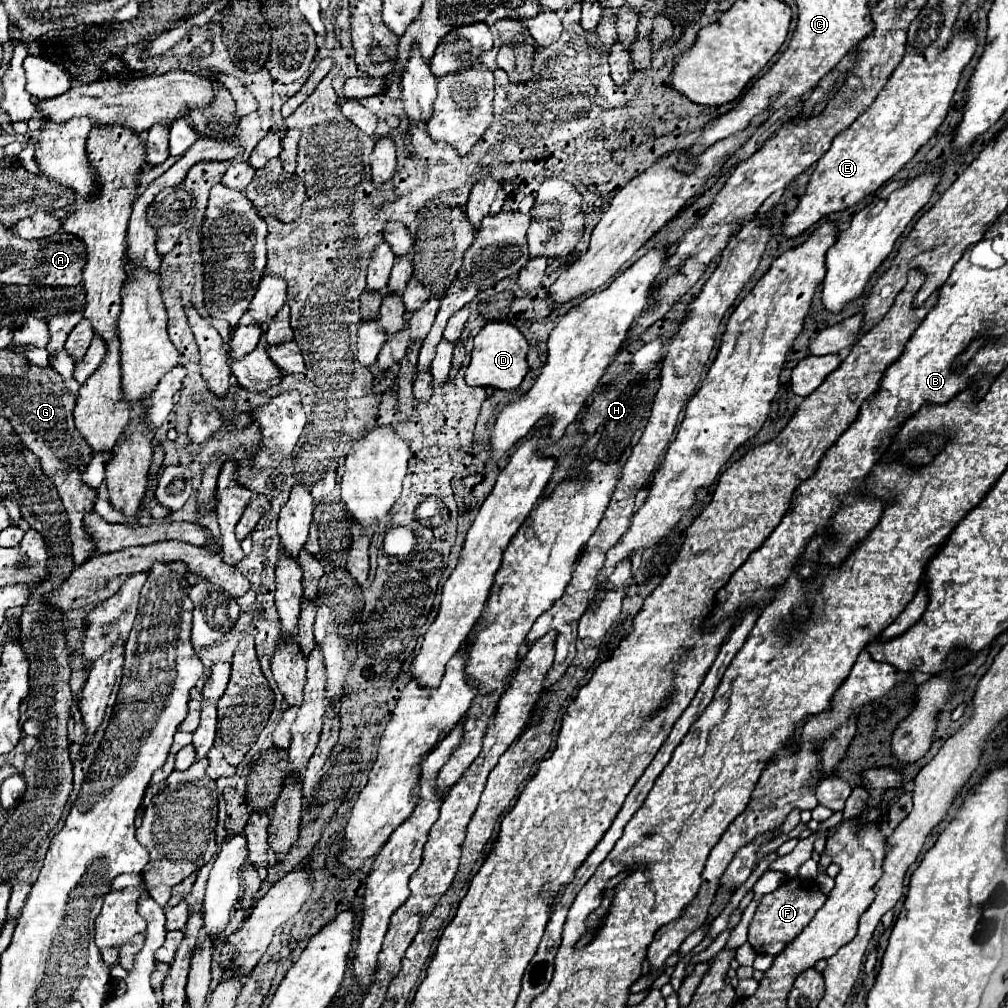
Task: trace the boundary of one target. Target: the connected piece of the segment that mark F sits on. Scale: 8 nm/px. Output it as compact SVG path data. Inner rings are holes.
M802 877L786 879L774 893L764 895L760 899L760 905L748 927L748 943L754 947L756 953L768 953L768 955L780 953L782 947L786 947L790 939L794 939L812 921L812 917L824 905L824 901L826 895L820 891L814 879L802 879Z

